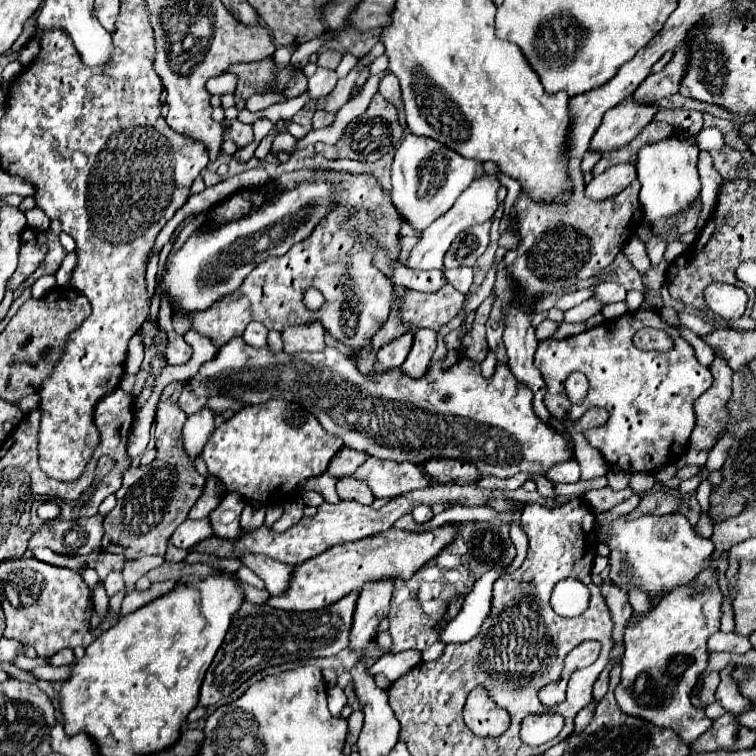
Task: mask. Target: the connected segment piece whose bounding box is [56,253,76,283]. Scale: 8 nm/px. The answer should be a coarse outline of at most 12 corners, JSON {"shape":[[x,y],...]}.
{"shape":[[68,253],[56,277],[60,283],[70,279],[76,265],[74,253]]}

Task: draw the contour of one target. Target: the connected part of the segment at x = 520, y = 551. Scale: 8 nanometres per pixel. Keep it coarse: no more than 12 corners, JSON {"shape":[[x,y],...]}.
{"shape":[[521,512],[512,517],[510,539],[516,557],[505,573],[518,569],[527,555],[528,538],[520,527]]}

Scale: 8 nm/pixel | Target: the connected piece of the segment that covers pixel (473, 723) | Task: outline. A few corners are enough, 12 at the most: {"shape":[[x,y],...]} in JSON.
{"shape":[[476,687],[464,721],[478,737],[500,735],[510,715]]}

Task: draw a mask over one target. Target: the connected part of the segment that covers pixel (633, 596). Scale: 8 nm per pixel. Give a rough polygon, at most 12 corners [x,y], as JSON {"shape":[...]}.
{"shape":[[628,589],[628,601],[636,613],[648,609],[648,597],[642,589]]}

